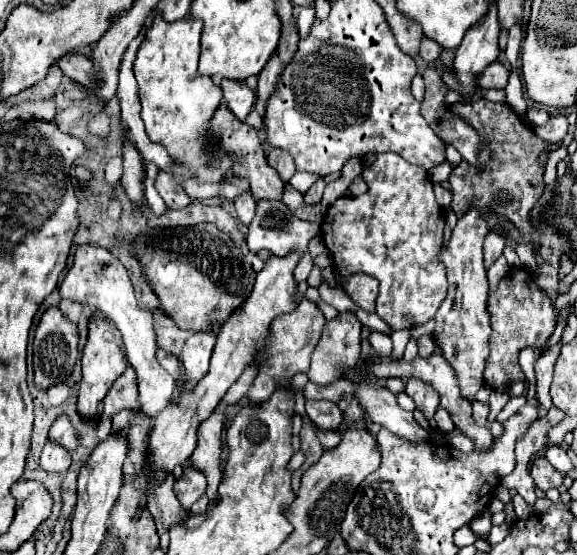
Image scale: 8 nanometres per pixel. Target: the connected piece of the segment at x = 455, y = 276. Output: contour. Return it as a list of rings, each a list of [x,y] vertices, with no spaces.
[[[473,207],[469,209],[451,233],[447,251],[441,251],[441,261],[447,267],[449,291],[435,315],[435,343],[441,345],[445,359],[453,365],[461,395],[469,401],[483,385],[485,359],[489,355],[489,313],[487,313],[487,271],[483,267],[483,241],[489,235],[489,225],[483,213]]]

